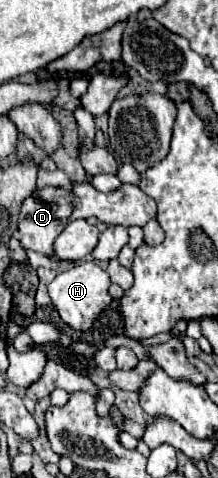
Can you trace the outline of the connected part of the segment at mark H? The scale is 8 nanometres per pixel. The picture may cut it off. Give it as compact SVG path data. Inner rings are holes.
M87 260L83 264L75 264L73 268L57 274L55 280L49 284L49 296L65 324L69 324L75 330L89 330L93 320L101 314L101 310L105 310L111 304L107 292L109 286L111 286L109 274L93 260Z

